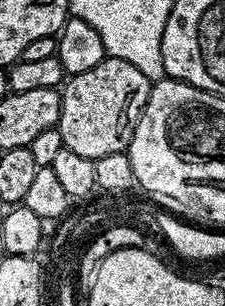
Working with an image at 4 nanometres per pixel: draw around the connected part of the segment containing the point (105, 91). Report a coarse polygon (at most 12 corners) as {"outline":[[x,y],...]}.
{"outline":[[113,58],[69,77],[62,147],[126,152],[151,83]]}

